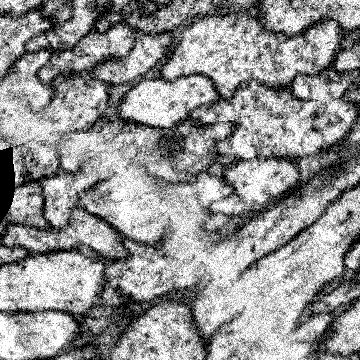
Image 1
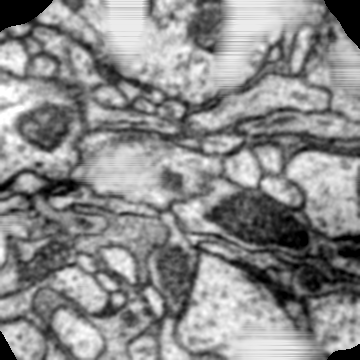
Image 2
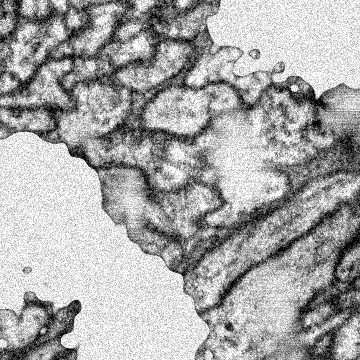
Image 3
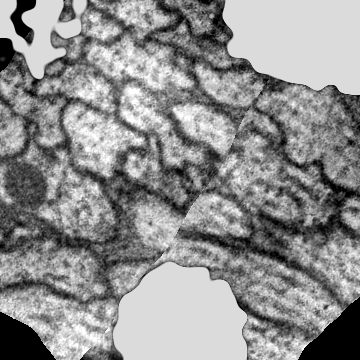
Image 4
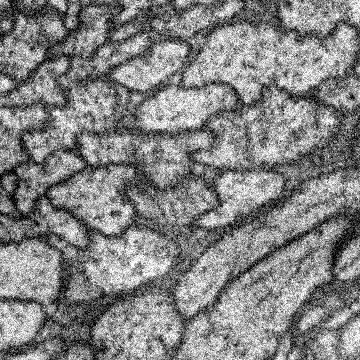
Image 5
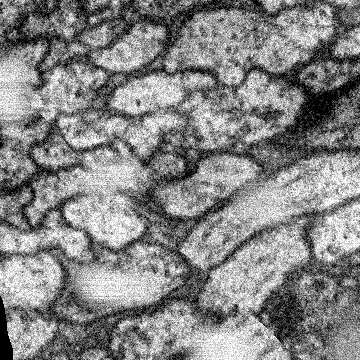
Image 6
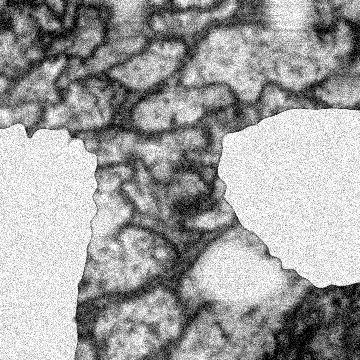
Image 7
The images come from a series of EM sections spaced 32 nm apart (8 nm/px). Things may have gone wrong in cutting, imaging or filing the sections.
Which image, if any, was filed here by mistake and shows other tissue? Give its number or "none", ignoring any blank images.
2

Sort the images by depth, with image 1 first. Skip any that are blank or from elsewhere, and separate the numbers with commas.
1, 3, 5, 7, 6, 4

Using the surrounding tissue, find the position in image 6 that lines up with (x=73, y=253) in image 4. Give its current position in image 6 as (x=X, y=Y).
(x=169, y=309)

